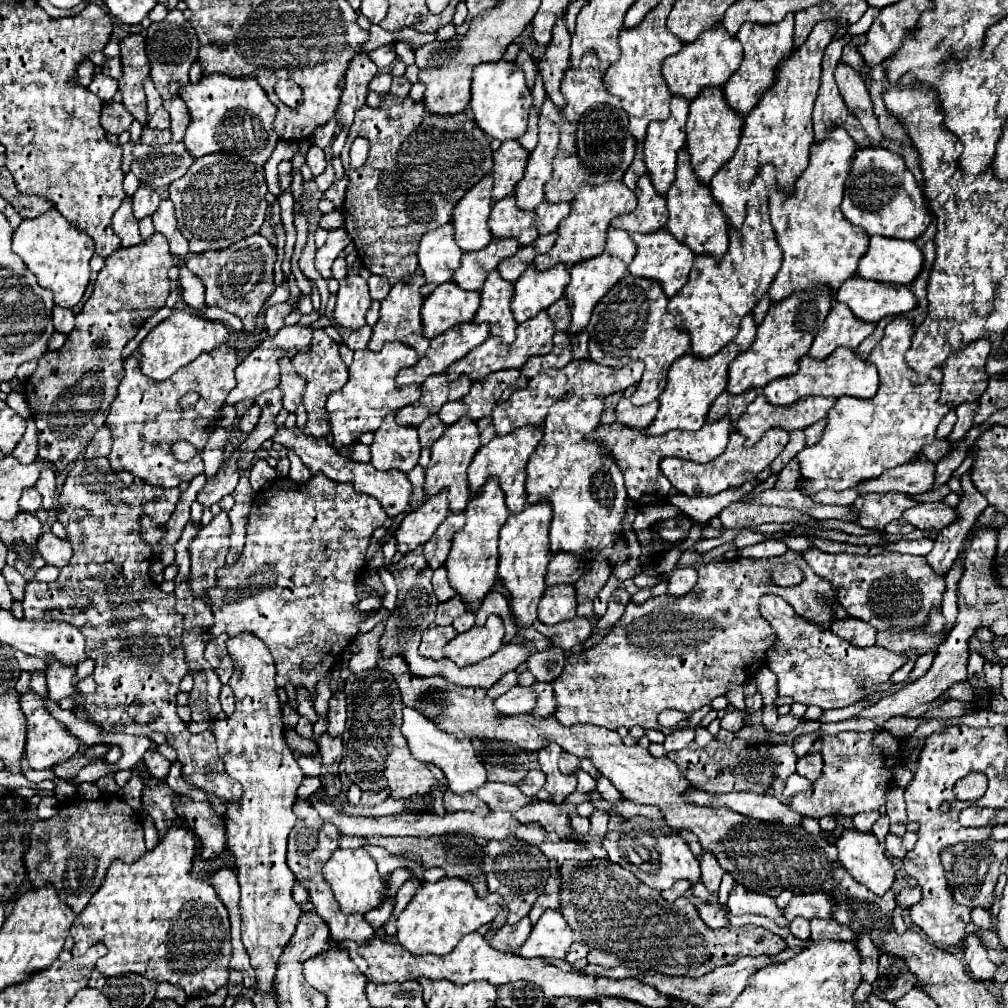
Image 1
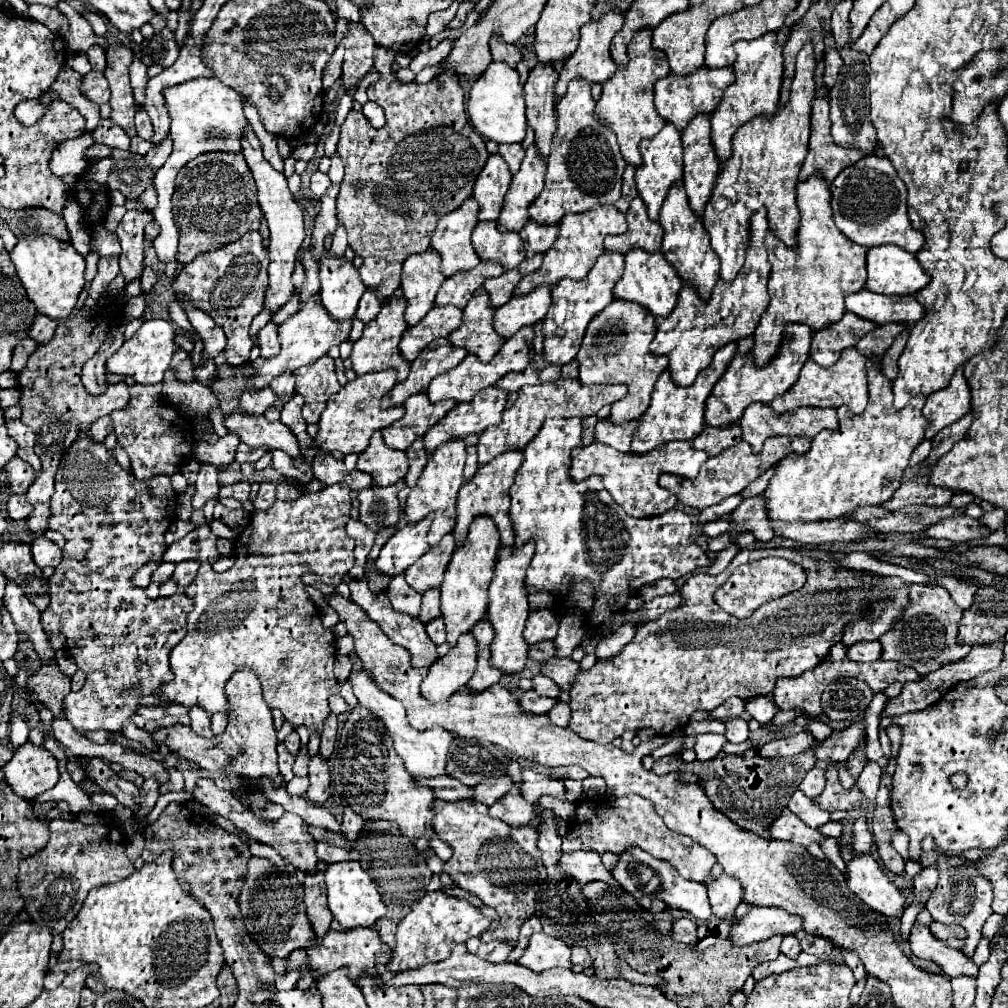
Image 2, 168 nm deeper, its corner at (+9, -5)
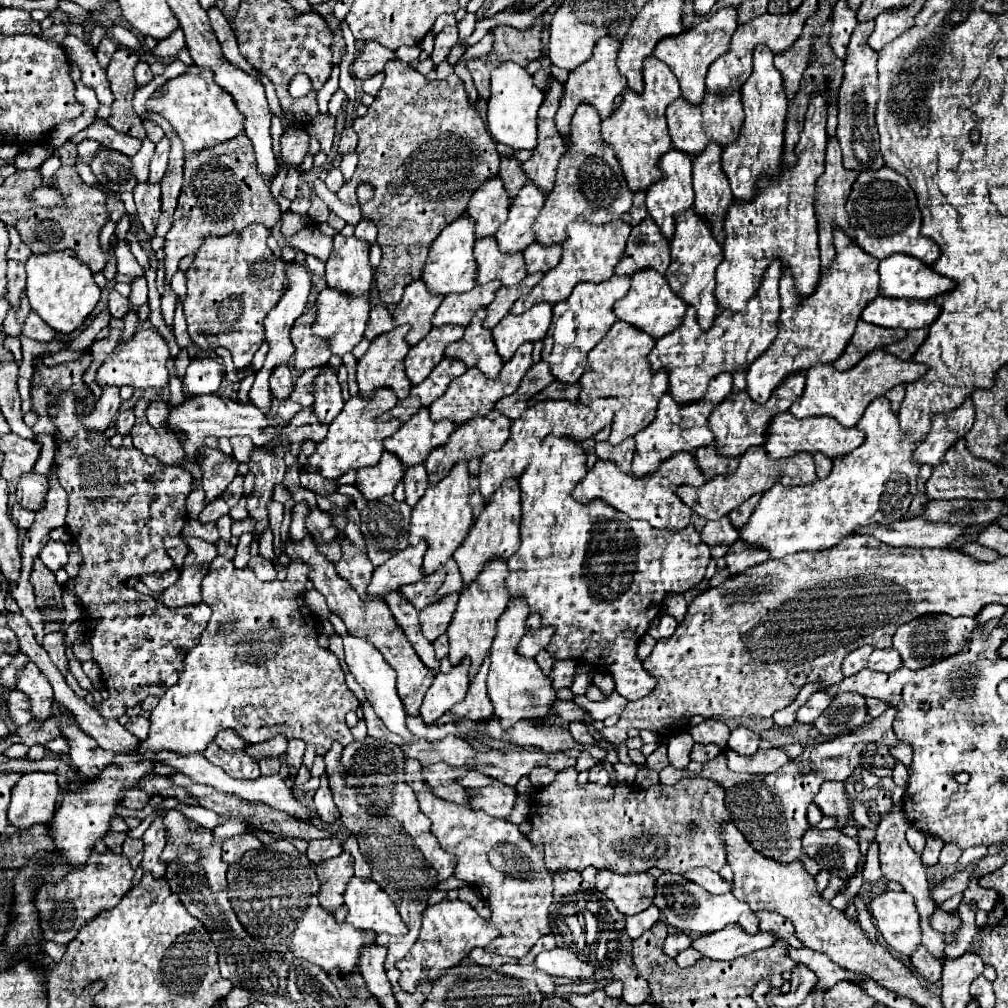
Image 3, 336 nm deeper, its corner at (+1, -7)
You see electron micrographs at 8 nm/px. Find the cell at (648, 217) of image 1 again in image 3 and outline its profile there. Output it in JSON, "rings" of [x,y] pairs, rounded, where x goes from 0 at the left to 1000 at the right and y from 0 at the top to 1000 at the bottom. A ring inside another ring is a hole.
{"rings":[[[646,215],[626,227],[620,251],[610,265],[612,273],[628,273],[634,267],[650,267],[660,273],[664,265],[664,239]]]}

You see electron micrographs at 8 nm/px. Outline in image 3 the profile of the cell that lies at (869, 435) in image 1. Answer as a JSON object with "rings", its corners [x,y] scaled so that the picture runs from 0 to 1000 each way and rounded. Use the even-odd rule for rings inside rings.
{"rings":[[[868,394],[848,424],[858,430],[858,438],[848,447],[828,453],[818,475],[785,485],[781,485],[781,481],[767,481],[757,489],[751,505],[735,523],[735,535],[739,539],[753,541],[761,545],[767,555],[775,555],[791,547],[828,543],[836,533],[844,531],[848,523],[886,519],[902,507],[910,491],[912,461],[906,457],[910,439],[904,438],[902,430],[892,426],[882,396]]]}

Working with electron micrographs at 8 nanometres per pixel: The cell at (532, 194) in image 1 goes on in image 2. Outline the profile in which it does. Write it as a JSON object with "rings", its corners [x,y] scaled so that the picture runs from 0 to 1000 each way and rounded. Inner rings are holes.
{"rings":[[[527,144],[521,152],[515,172],[509,176],[507,186],[501,193],[501,201],[499,201],[497,213],[493,217],[495,229],[515,231],[521,225],[521,221],[525,219],[523,205],[539,189],[541,166],[543,166],[541,158],[537,158],[533,152],[533,146]]]}

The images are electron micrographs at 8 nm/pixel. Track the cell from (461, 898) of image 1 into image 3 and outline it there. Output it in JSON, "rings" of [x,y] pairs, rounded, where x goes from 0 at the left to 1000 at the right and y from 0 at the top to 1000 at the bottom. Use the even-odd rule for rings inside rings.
{"rings":[[[439,892],[438,896],[426,898],[420,906],[420,918],[418,918],[416,932],[412,934],[404,949],[394,955],[394,961],[398,963],[396,977],[402,983],[408,983],[416,973],[434,971],[436,967],[439,967],[438,965],[439,961],[455,957],[455,953],[463,949],[467,941],[483,939],[485,934],[493,930],[493,926],[495,924],[489,918],[485,918],[483,912],[475,910],[475,906],[461,894]]]}

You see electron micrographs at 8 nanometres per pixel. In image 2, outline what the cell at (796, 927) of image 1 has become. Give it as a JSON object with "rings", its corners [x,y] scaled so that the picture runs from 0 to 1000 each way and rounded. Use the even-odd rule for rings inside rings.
{"rings":[[[779,928],[779,930],[777,930],[777,936],[775,936],[775,945],[777,945],[779,949],[791,951],[791,947],[795,945],[793,934],[791,934],[787,928]]]}

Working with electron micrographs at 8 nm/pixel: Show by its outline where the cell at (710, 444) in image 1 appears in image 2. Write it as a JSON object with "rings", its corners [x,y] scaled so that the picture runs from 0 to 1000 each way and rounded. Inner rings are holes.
{"rings":[[[586,439],[584,443],[576,443],[574,447],[568,447],[568,459],[566,459],[566,475],[578,477],[586,471],[594,471],[598,475],[600,485],[606,489],[608,497],[620,505],[626,513],[650,513],[670,503],[672,495],[668,489],[654,483],[652,475],[656,469],[666,469],[674,473],[686,473],[689,475],[693,469],[693,463],[701,457],[701,451],[697,447],[689,447],[686,439],[660,439],[658,443],[652,443],[650,447],[642,451],[626,451],[626,449],[614,449],[608,443]]]}

